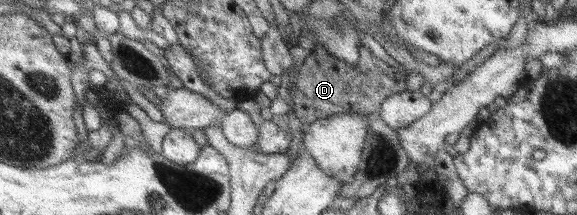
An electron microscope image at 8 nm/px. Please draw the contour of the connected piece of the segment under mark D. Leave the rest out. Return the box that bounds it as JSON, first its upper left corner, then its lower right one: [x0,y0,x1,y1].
[290,45,406,125]

